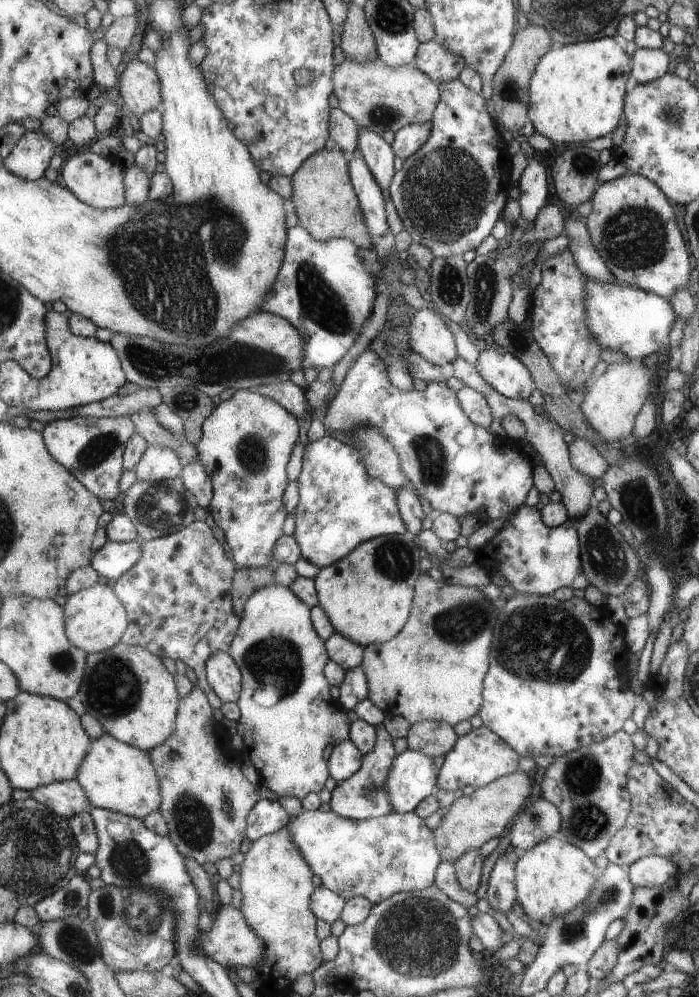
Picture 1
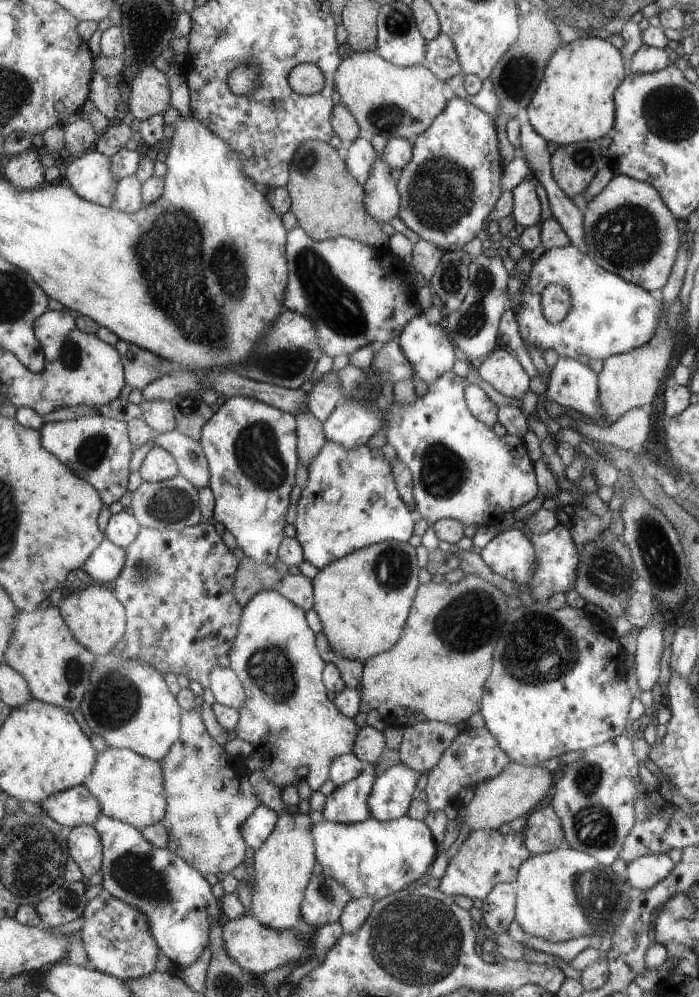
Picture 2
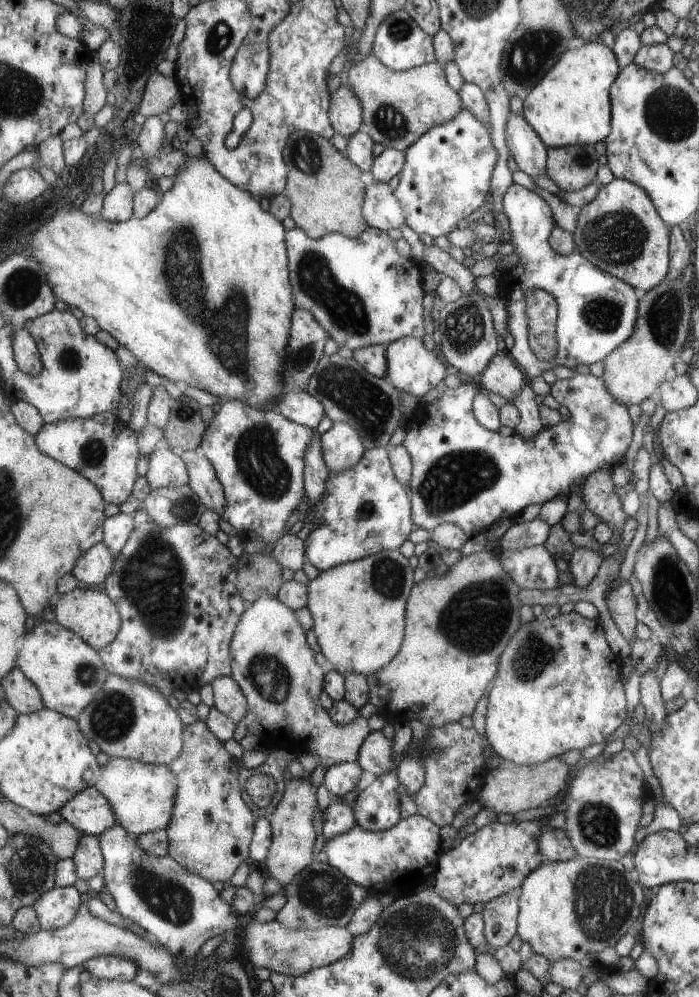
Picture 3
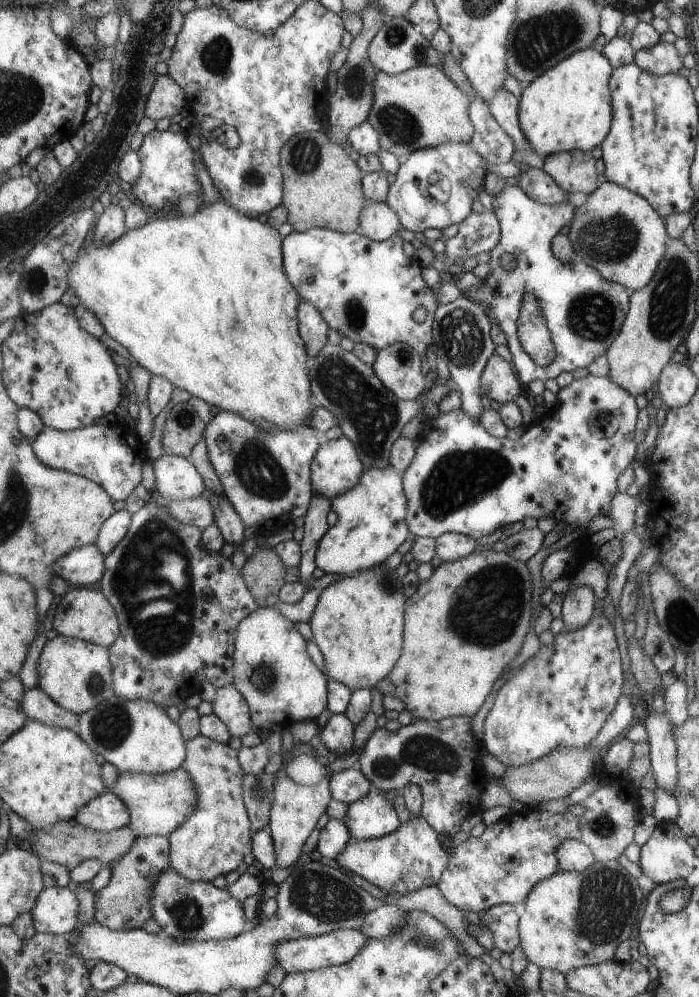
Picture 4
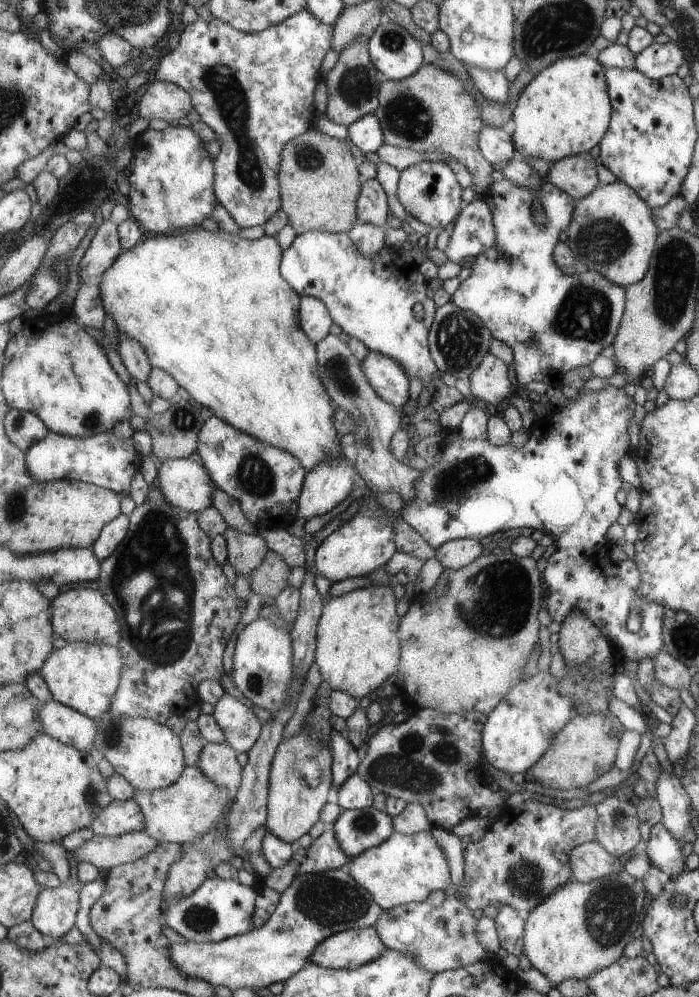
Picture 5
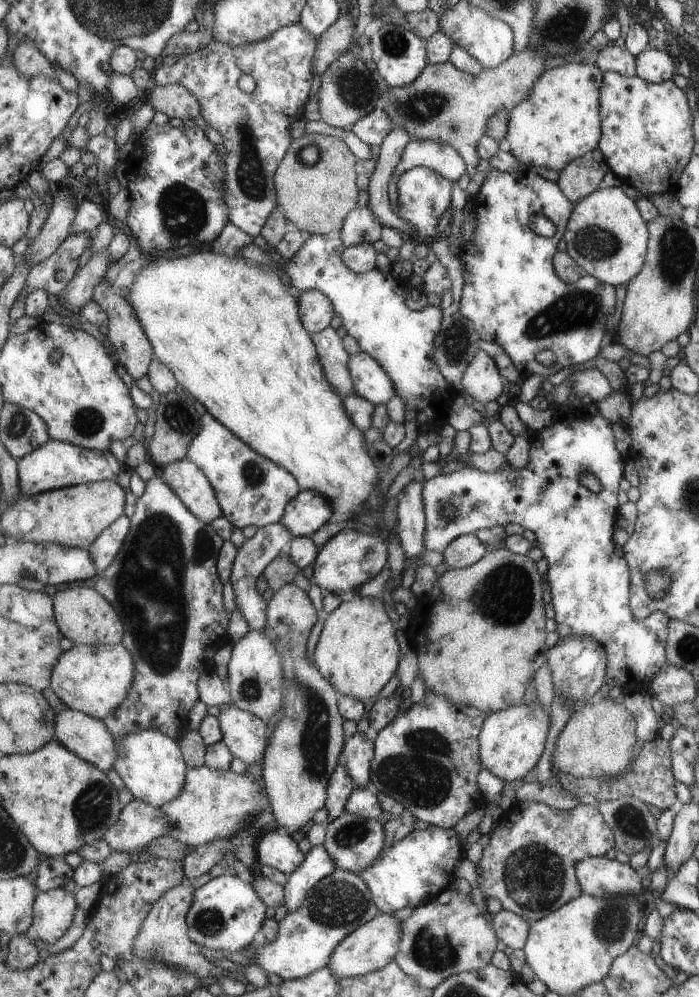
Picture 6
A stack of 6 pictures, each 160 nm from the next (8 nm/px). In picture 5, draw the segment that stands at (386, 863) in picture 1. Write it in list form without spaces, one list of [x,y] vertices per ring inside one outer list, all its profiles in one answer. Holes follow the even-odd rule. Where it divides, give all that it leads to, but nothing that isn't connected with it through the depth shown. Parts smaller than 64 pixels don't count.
[[[432,829],[412,835],[395,831],[385,843],[352,858],[349,866],[355,880],[371,892],[385,911],[412,902],[425,902],[432,892],[447,890],[447,885],[453,883],[450,862]]]

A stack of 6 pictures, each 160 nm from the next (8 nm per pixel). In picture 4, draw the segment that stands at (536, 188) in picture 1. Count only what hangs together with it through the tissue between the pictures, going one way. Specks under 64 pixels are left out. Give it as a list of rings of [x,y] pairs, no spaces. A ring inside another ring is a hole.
[[[519,184],[504,186],[502,191],[494,196],[493,204],[493,210],[501,223],[502,237],[499,244],[490,250],[491,272],[485,279],[481,279],[480,287],[471,287],[468,291],[463,291],[461,297],[465,297],[486,309],[490,318],[499,323],[501,330],[507,334],[507,346],[512,354],[512,363],[523,383],[529,384],[537,379],[551,380],[551,378],[557,378],[561,372],[572,373],[574,370],[593,364],[595,360],[604,355],[606,348],[610,346],[621,330],[623,319],[626,316],[625,312],[628,309],[627,302],[630,302],[630,298],[622,284],[608,281],[596,268],[588,265],[585,261],[576,260],[573,263],[566,263],[555,256],[552,242],[561,232],[561,228],[571,224],[576,215],[576,207],[569,201],[561,201],[552,205],[540,203],[531,198]],[[505,252],[513,254],[516,259],[517,264],[512,271],[505,270],[501,264],[501,258]],[[528,293],[535,295],[540,300],[552,339],[556,344],[557,356],[549,367],[543,367],[531,359],[520,340],[518,320]]]

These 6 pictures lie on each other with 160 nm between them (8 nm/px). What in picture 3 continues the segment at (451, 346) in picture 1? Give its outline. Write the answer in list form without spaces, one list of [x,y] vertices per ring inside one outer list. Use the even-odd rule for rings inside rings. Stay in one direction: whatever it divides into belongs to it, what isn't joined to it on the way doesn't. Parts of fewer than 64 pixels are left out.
[[[405,336],[388,346],[388,373],[389,379],[400,391],[416,397],[425,396],[431,388],[439,386],[449,373],[450,366],[443,364],[440,350],[427,350],[425,342],[417,337]]]

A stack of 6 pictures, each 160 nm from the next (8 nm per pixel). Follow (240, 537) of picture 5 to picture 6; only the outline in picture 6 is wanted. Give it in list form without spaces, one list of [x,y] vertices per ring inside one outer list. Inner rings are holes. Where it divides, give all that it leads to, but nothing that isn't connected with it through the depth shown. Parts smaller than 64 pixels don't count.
[[[275,523],[258,529],[250,539],[246,540],[242,547],[238,548],[231,582],[233,590],[235,590],[235,602],[238,608],[241,609],[243,616],[248,620],[247,627],[251,631],[263,630],[268,619],[269,601],[265,600],[261,592],[257,590],[259,576],[264,574],[265,569],[272,560],[275,560],[281,552],[289,547],[293,537],[293,533],[283,523]]]

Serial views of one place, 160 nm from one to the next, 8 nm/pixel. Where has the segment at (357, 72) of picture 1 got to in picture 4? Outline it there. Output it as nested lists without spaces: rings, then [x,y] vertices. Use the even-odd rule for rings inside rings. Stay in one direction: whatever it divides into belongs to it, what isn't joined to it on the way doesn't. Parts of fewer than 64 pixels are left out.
[[[420,64],[398,75],[390,75],[378,70],[375,79],[374,108],[368,121],[379,131],[382,150],[392,153],[400,161],[419,149],[442,145],[443,143],[471,143],[476,128],[470,117],[472,98],[441,68],[430,64]]]

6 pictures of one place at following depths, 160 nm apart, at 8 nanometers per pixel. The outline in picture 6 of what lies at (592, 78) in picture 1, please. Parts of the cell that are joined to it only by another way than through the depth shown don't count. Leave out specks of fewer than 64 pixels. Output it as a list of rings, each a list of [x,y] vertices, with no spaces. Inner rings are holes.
[[[572,62],[553,67],[535,83],[530,95],[509,112],[506,147],[523,166],[544,166],[561,173],[571,161],[600,146],[603,73],[597,64]]]

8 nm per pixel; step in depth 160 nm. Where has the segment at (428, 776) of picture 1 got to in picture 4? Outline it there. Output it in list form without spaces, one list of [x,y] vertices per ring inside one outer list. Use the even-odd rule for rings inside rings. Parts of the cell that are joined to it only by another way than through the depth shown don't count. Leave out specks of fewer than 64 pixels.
[[[375,787],[365,798],[348,806],[343,822],[349,826],[353,838],[359,840],[378,839],[379,837],[390,835],[403,823],[394,804],[385,798],[385,792]]]

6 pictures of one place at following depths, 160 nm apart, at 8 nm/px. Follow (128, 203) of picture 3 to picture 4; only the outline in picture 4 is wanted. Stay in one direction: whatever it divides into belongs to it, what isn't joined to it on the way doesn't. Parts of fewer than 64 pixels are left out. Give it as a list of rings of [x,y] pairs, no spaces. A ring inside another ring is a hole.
[[[113,200],[101,214],[93,238],[97,245],[110,245],[127,231],[126,211]]]

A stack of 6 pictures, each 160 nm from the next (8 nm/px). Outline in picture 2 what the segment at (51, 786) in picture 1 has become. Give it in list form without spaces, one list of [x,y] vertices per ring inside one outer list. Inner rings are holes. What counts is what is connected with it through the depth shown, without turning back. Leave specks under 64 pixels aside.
[[[77,785],[51,795],[41,806],[53,820],[70,829],[94,825],[102,814],[102,804],[86,785]]]

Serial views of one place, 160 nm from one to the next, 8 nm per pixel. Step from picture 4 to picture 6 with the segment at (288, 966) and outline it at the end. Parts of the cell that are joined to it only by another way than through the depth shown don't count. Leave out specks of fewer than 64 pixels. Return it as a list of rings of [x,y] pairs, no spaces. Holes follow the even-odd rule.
[[[379,913],[369,922],[350,932],[331,955],[328,967],[337,979],[367,975],[385,968],[399,952],[402,942],[402,922],[391,913]]]

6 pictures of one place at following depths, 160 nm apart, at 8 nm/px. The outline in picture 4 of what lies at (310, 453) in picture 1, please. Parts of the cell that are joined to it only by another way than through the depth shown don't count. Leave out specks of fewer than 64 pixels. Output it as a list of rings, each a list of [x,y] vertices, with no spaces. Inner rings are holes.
[[[393,466],[365,468],[355,488],[332,500],[332,510],[339,519],[319,543],[318,568],[325,573],[351,576],[353,572],[362,572],[384,563],[412,535],[407,522],[408,504],[402,473]]]

